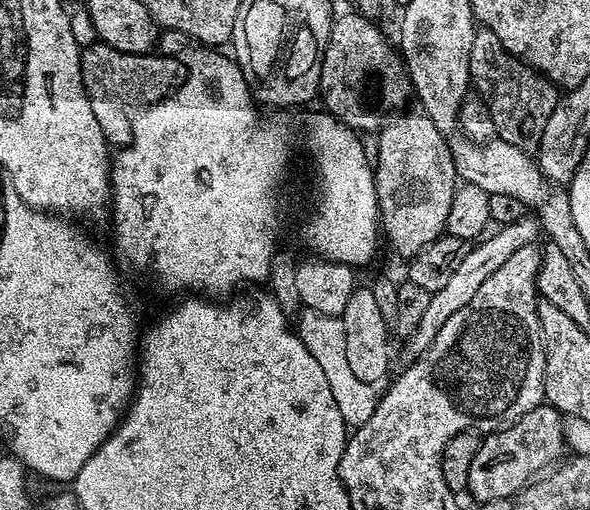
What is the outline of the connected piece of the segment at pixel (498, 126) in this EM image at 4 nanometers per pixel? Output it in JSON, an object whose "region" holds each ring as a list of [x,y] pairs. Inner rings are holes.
{"region":[[[484,27],[478,28],[473,35],[471,55],[469,56],[469,75],[476,92],[484,97],[487,107],[491,111],[496,136],[500,140],[526,151],[532,150],[532,145],[533,148],[540,146],[541,136],[547,127],[547,119],[551,119],[559,100],[558,86],[534,69],[532,65],[517,60],[513,54],[506,51],[503,43],[495,34]]]}

